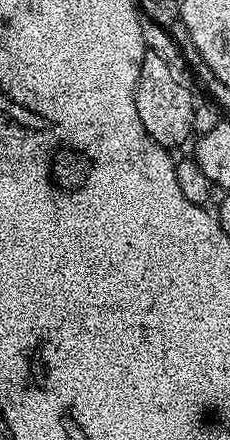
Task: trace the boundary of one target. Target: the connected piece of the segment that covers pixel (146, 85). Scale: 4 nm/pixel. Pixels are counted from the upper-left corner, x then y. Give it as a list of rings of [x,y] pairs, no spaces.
[[[145,53],[142,68],[138,72],[136,107],[142,128],[146,128],[148,135],[160,146],[173,148],[193,137],[192,121],[196,102],[191,92],[180,83],[179,76],[172,71],[171,64],[160,54]]]

